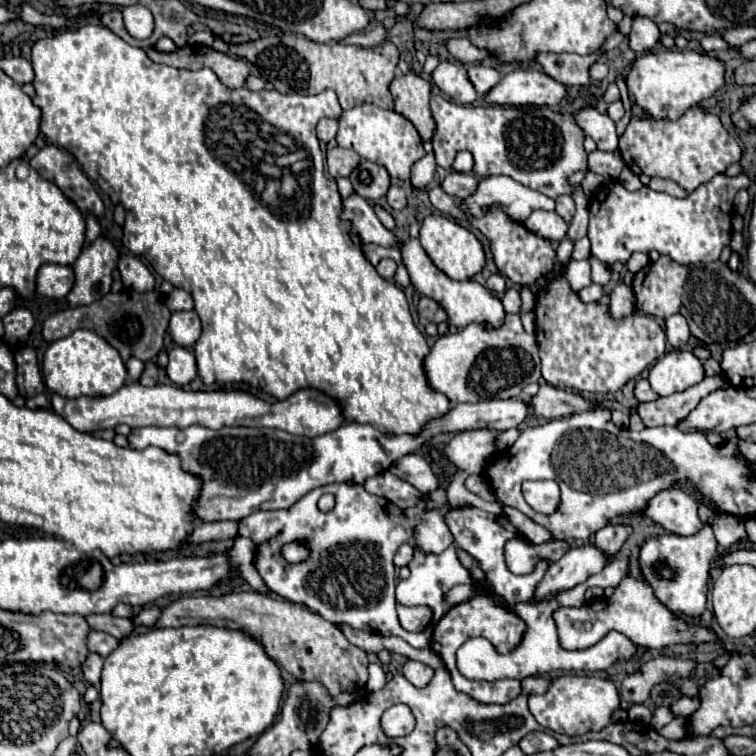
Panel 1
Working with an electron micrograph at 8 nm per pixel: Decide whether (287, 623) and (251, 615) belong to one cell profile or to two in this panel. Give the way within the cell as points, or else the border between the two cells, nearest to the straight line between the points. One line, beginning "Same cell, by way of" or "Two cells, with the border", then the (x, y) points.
Same cell, by way of (255, 622)

